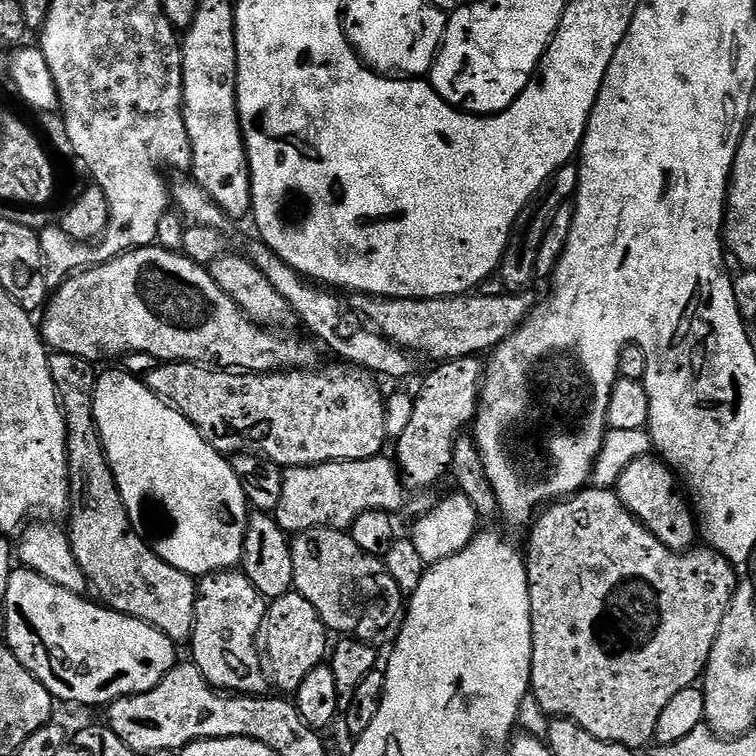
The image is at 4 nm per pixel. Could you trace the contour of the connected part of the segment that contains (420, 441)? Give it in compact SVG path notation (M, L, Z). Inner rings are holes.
M475 356L446 360L435 365L436 368L424 380L424 385L414 396L414 414L406 425L406 431L395 437L396 456L395 463L402 477L405 489L428 488L431 484L439 482L443 476L449 475L452 466L452 454L457 440L461 439L464 427L471 425L476 418L476 406L480 402L480 385L485 365Z

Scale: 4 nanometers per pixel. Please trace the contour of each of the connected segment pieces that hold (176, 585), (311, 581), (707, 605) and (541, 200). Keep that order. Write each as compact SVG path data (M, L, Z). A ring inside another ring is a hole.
M52 352L48 357L50 374L54 378L56 393L60 396L60 407L64 413L64 421L68 427L68 502L70 515L67 517L66 531L72 542L74 558L78 558L78 566L82 574L86 574L88 587L97 592L99 603L123 616L133 616L150 626L154 626L166 638L170 638L177 646L187 645L192 639L194 622L196 621L196 586L197 581L187 576L182 570L170 566L151 548L147 540L142 539L132 529L130 518L126 514L126 506L122 502L122 494L116 485L112 468L104 454L104 443L100 441L100 431L96 429L94 418L94 402L92 396L96 392L98 372L93 361L84 360L81 356Z
M315 528L295 533L290 543L294 558L293 589L310 602L329 633L340 638L377 642L387 634L392 623L397 623L402 612L398 582L390 578L383 559L366 554L347 531Z
M585 487L574 496L557 500L545 507L535 517L531 525L532 533L528 536L528 552L526 548L526 567L528 570L528 593L530 594L530 610L532 611L532 682L530 695L538 702L549 718L573 720L582 730L594 734L594 738L602 738L606 742L621 744L633 750L644 748L655 741L655 726L662 710L670 702L674 694L693 687L703 677L704 668L708 665L710 650L714 646L714 638L718 634L718 626L722 626L722 614L726 614L726 606L730 606L730 598L736 593L738 583L737 569L729 560L722 558L713 548L696 546L681 554L672 552L648 530L626 506L622 506L612 488Z
M575 163L563 164L552 177L539 188L532 196L532 201L528 203L520 217L514 222L512 233L508 239L508 245L504 251L504 257L500 260L498 275L504 283L505 293L524 294L529 291L528 287L534 284L536 275L534 274L534 261L538 258L538 246L542 246L542 237L546 235L546 230L558 210L571 201L576 195L580 169Z

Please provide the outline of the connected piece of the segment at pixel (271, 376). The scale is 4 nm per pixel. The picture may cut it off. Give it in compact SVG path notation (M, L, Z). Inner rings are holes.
M164 362L146 377L146 383L150 391L158 394L158 398L162 398L168 404L171 404L172 407L177 408L194 425L198 430L198 434L202 434L202 438L206 438L206 442L210 446L214 446L214 450L218 450L222 454L247 454L263 457L267 463L269 460L272 464L281 464L281 469L287 470L290 468L305 468L315 464L325 464L335 460L365 460L371 456L379 456L385 451L386 414L384 413L384 405L386 403L386 396L385 393L380 393L380 388L376 385L378 383L377 377L373 373L365 372L364 369L355 366L339 367L328 368L325 372L320 372L321 370L285 370L283 372L270 372L267 374L241 374L236 370L213 370L211 367L198 364Z

